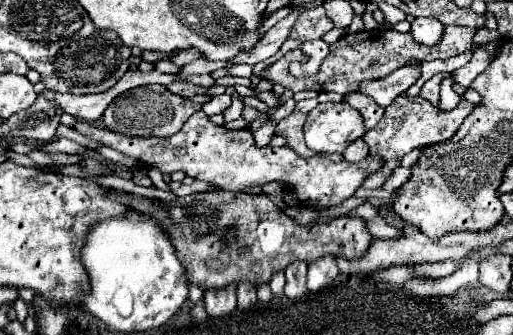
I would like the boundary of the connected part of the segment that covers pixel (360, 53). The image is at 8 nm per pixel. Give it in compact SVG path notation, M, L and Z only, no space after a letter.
M446 26L444 32L444 40L440 44L436 44L434 48L424 48L422 44L416 44L416 40L412 40L412 34L402 34L396 32L394 28L382 30L376 28L372 32L358 32L358 34L346 34L342 36L338 42L334 42L330 46L330 54L322 60L320 70L316 76L310 78L294 78L288 72L288 66L292 62L308 62L308 58L304 56L304 52L300 50L290 50L288 54L284 54L278 62L274 62L272 66L268 66L266 70L262 70L262 78L266 80L274 80L286 88L292 88L294 92L300 90L316 90L316 92L338 92L338 94L346 94L350 90L358 90L360 82L370 82L370 80L380 80L384 76L388 76L390 72L402 68L404 64L408 64L410 60L436 60L436 58L450 58L450 56L458 56L466 50L470 50L472 46L472 36L476 30L472 28L464 28L464 26Z

